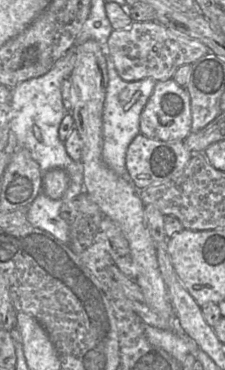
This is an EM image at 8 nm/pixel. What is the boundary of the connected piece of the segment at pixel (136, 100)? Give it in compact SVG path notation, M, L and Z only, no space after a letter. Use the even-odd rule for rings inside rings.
M107 53L108 86L103 110L102 157L106 165L119 176L127 178L126 153L129 145L140 133L140 116L153 93L156 81L143 79L126 82L119 76Z

